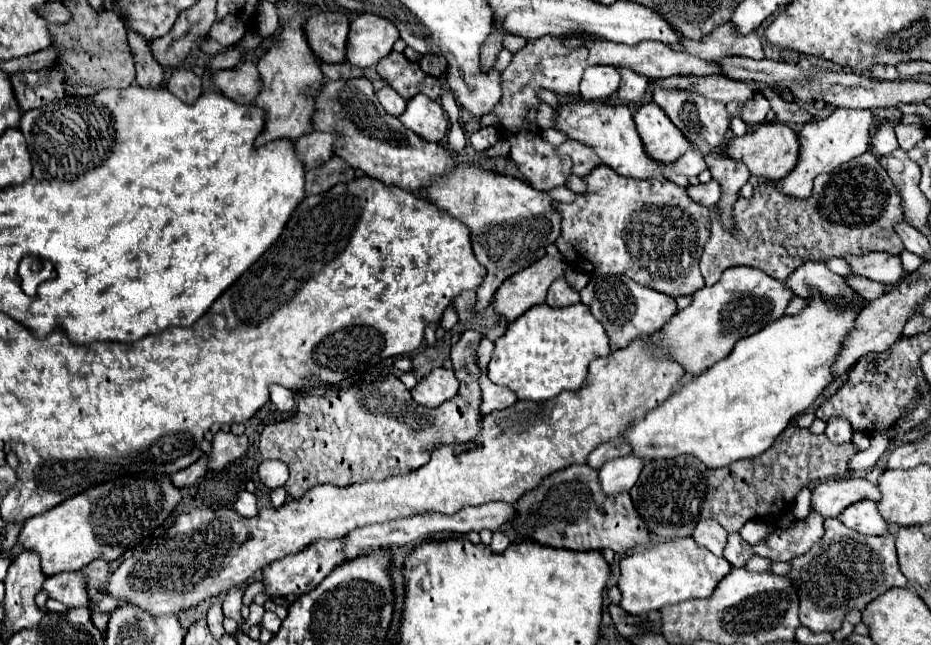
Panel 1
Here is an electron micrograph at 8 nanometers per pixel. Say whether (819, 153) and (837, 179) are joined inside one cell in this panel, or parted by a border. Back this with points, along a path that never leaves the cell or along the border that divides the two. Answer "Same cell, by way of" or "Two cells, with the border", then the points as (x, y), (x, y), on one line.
Two cells, with the border (776, 182), (776, 186), (785, 195), (807, 198), (811, 195), (814, 180), (819, 175), (828, 173), (870, 150)

